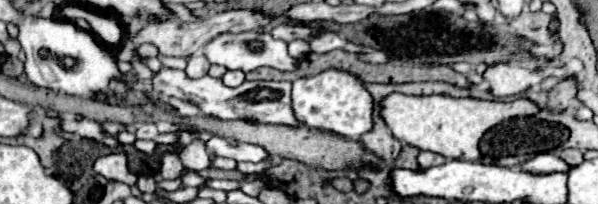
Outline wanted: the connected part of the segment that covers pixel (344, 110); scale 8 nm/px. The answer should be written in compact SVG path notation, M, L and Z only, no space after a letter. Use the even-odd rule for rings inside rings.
M324 70L312 78L300 78L292 88L292 110L296 120L310 128L330 130L334 134L358 140L362 134L374 128L372 94L364 88L364 82L344 70Z

